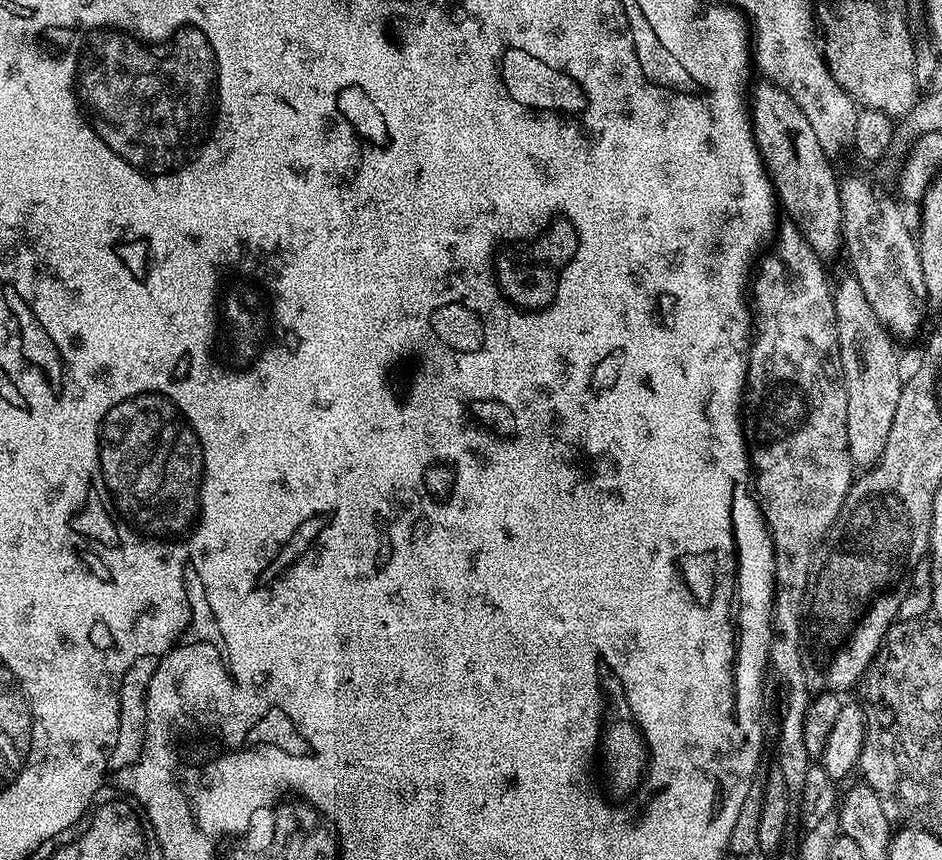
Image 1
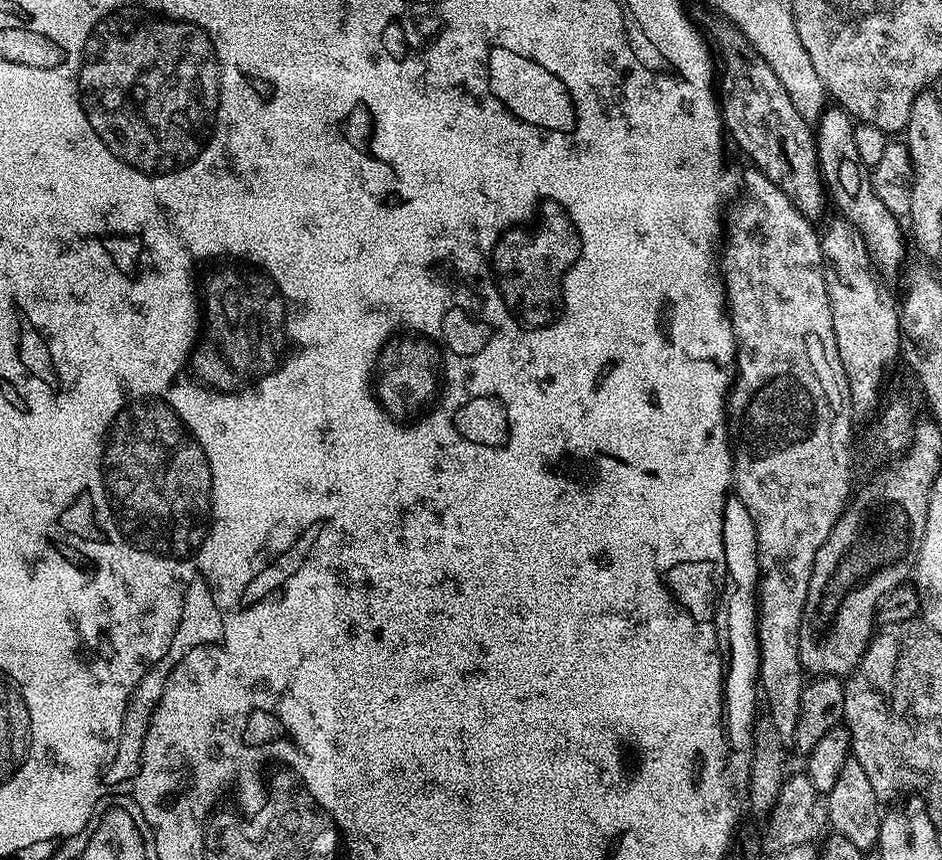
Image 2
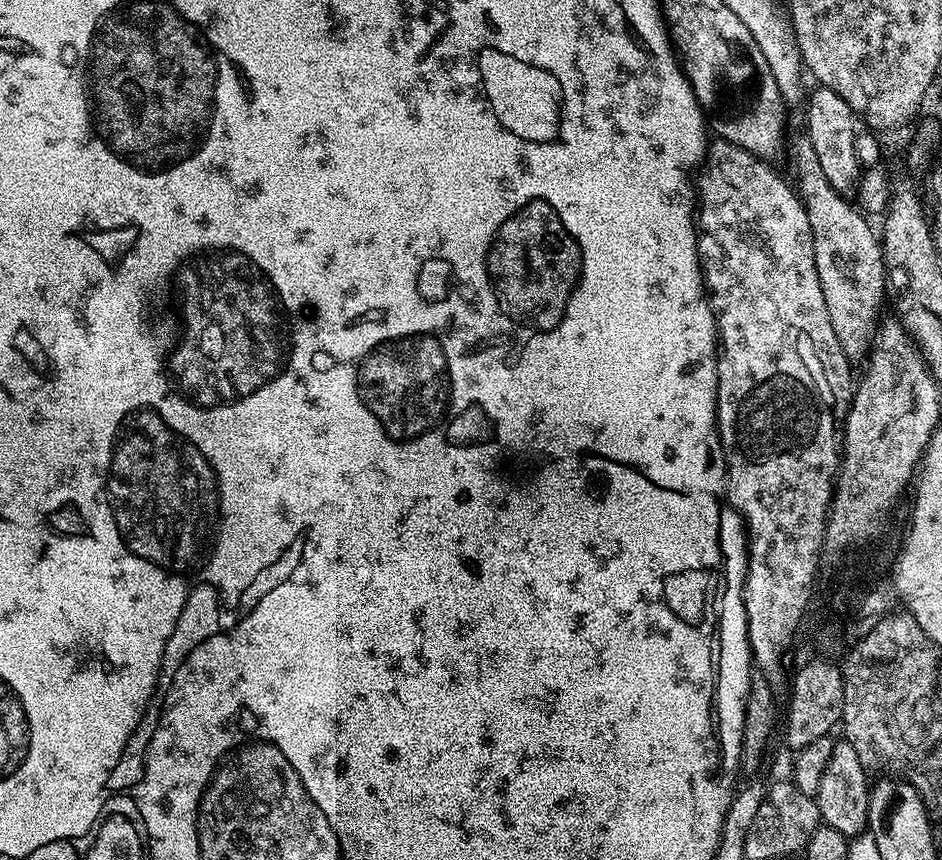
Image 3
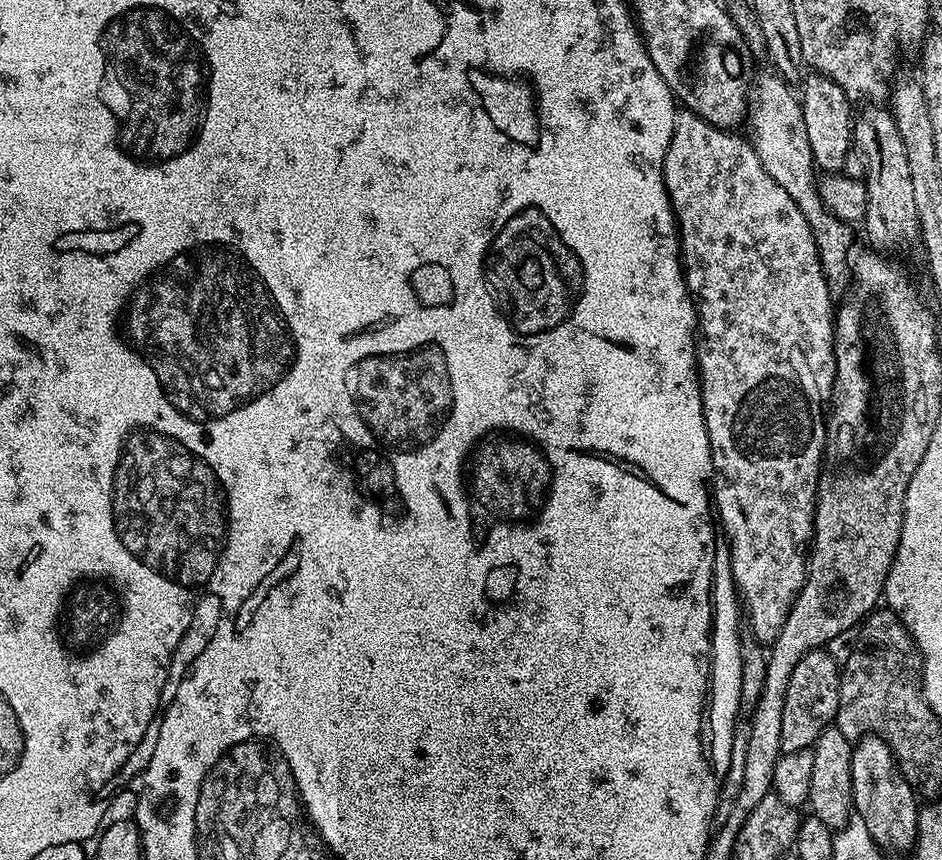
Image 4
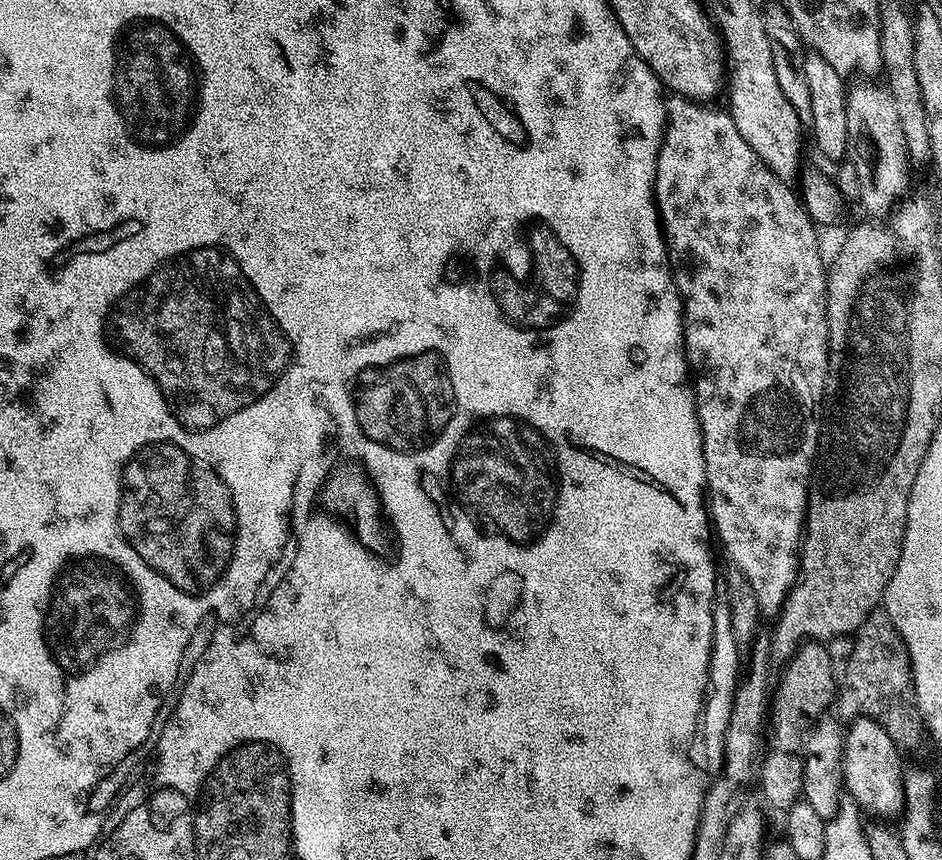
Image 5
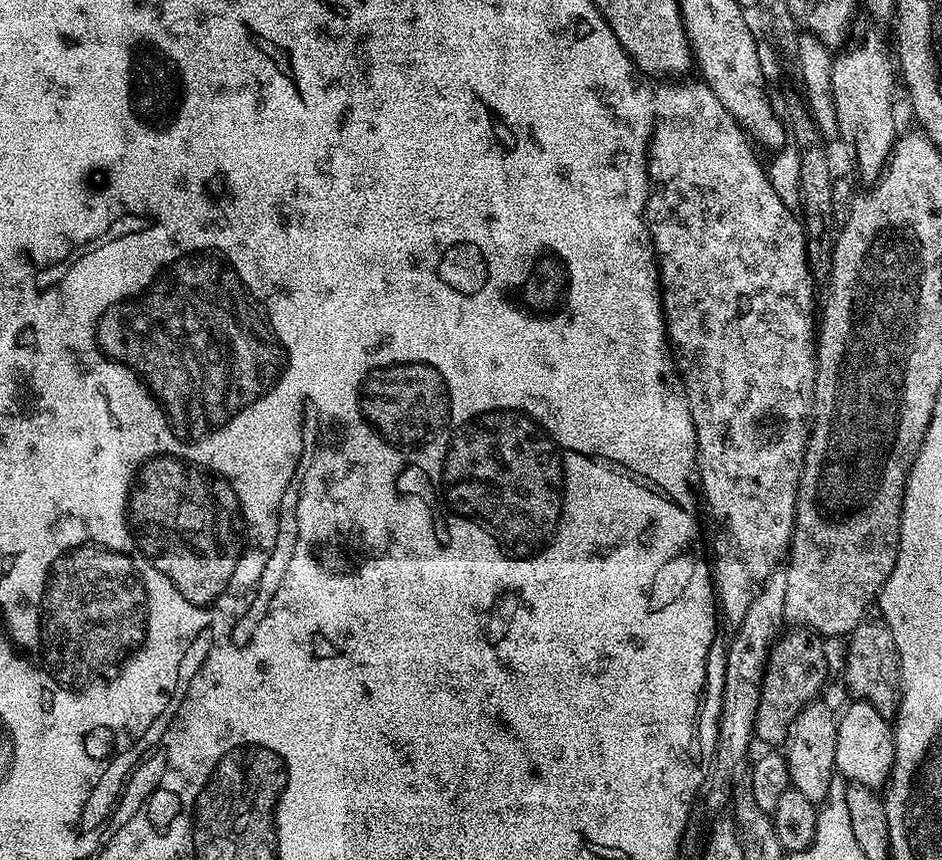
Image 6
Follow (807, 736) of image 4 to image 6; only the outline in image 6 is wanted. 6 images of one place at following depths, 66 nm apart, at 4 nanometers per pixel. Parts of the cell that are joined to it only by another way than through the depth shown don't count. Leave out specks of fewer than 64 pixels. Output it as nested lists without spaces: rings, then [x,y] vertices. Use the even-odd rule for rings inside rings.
[[[792,626],[773,644],[768,653],[768,664],[758,698],[758,712],[754,718],[755,739],[764,746],[780,746],[788,738],[788,731],[796,715],[807,704],[821,695],[828,680],[828,652],[824,649],[825,637],[810,628]]]

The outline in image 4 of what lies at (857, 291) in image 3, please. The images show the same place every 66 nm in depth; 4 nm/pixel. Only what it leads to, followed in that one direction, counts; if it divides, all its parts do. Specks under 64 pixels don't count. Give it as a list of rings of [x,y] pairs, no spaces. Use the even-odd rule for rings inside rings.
[[[771,75],[764,76],[761,80],[759,77],[754,84],[754,95],[750,100],[746,122],[747,127],[752,127],[750,143],[752,149],[758,154],[762,166],[766,166],[766,172],[770,174],[770,178],[774,178],[774,182],[778,182],[778,186],[782,186],[782,190],[786,190],[786,194],[790,194],[790,198],[794,198],[794,206],[798,206],[798,210],[802,210],[802,218],[806,218],[806,222],[810,222],[810,230],[814,234],[814,242],[820,252],[820,264],[824,267],[824,276],[833,289],[839,290],[839,288],[844,288],[848,284],[848,251],[852,248],[851,230],[853,229],[848,222],[836,217],[824,205],[822,198],[819,196],[817,188],[818,169],[816,160],[810,150],[810,138],[806,138],[806,118],[802,118],[800,100],[797,93],[795,96],[791,92],[793,89],[779,75]]]

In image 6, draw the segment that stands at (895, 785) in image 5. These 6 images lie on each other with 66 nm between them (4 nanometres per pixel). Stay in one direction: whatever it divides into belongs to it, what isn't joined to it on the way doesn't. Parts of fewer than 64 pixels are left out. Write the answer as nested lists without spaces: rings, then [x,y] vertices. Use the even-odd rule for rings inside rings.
[[[853,699],[852,705],[838,716],[836,726],[836,745],[834,758],[836,772],[843,776],[845,781],[861,784],[867,788],[880,790],[888,783],[888,775],[894,764],[894,728],[883,715],[881,709],[865,700]]]

